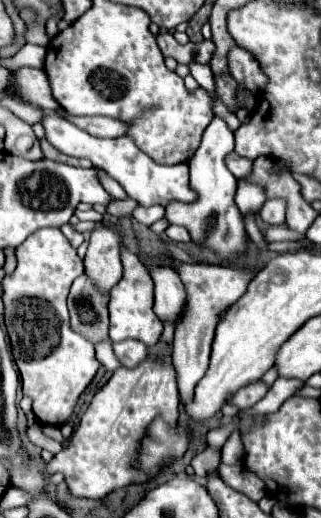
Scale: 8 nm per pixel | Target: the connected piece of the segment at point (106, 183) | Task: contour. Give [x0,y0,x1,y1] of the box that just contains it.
[100,176,128,200]

